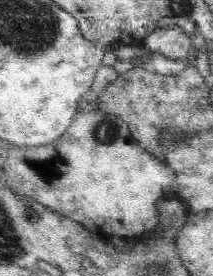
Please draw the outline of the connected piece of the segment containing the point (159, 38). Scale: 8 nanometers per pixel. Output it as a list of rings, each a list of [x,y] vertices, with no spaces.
[[[177,26],[166,30],[159,27],[146,36],[141,45],[153,51],[161,51],[175,60],[189,58],[192,48],[189,36]]]

